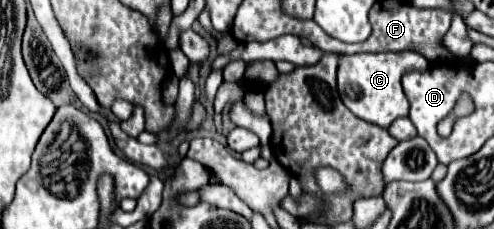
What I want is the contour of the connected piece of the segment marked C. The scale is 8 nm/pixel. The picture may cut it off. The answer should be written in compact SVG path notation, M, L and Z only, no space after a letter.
M401 51L401 53L355 53L355 55L341 55L339 69L337 69L337 85L339 97L345 107L379 127L391 125L391 121L399 117L407 117L409 113L409 99L401 87L401 75L415 67L415 61L427 61L423 55L415 51Z

